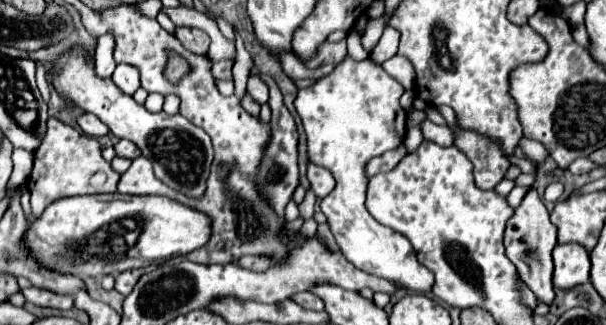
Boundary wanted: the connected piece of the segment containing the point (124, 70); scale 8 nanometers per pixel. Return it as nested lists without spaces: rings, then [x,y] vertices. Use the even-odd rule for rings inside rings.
[[[117,65],[113,73],[113,83],[127,95],[133,95],[139,89],[139,71],[129,65]]]

